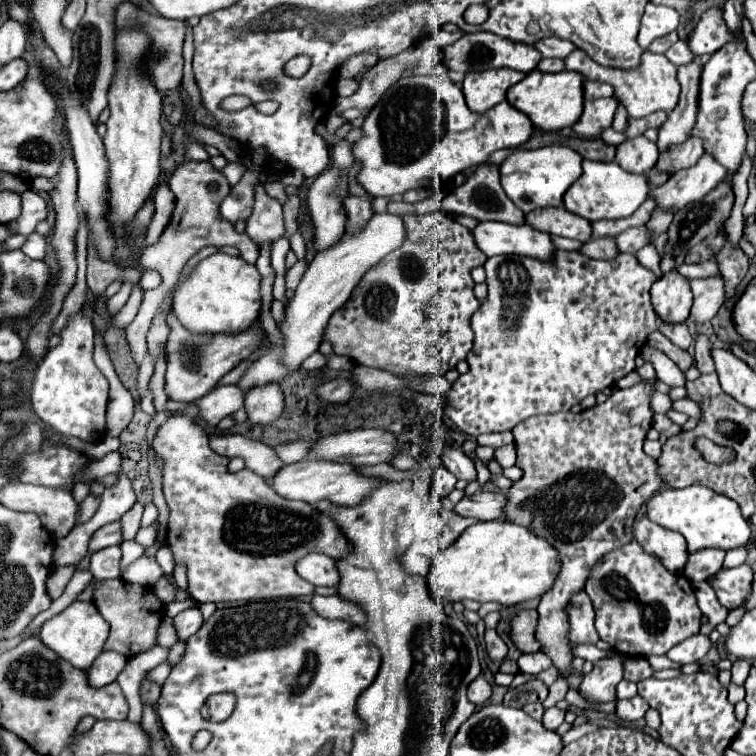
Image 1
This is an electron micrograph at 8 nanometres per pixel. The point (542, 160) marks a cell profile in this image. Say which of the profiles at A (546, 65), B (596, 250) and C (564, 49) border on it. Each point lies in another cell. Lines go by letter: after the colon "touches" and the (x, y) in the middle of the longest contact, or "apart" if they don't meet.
A: apart
B: apart
C: apart

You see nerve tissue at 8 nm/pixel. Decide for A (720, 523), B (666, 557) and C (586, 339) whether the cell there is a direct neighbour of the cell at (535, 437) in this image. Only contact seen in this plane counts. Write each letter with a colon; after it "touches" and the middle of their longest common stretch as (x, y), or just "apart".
A: touches (653, 495)
B: touches (632, 528)
C: touches (541, 414)

